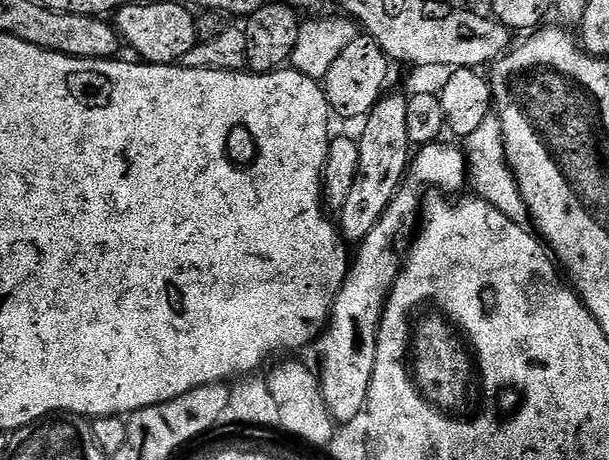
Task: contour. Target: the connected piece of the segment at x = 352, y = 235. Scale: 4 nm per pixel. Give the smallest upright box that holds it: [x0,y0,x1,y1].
[338,93,410,243]

